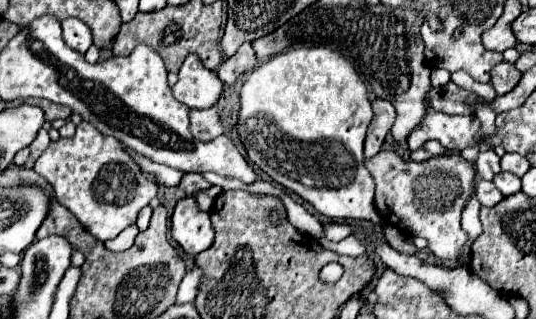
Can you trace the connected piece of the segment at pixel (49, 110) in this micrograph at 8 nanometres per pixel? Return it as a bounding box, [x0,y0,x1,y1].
[33,99,71,122]

